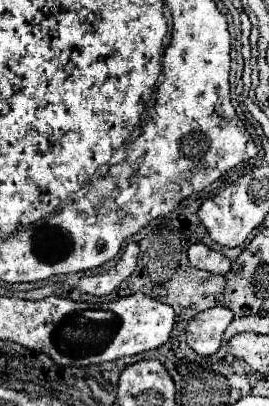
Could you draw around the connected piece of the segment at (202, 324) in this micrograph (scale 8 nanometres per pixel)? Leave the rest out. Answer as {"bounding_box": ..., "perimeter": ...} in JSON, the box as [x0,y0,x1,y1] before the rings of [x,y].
{"bounding_box":[187,307,233,355],"perimeter":[[[213,307],[199,313],[187,325],[187,345],[199,355],[213,355],[223,345],[223,333],[233,321],[233,313],[225,307]]]}

